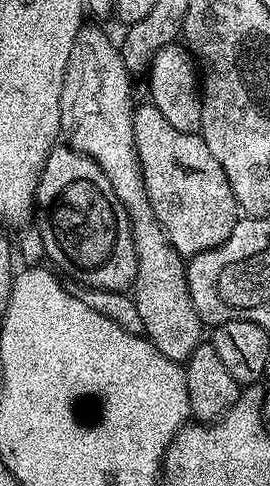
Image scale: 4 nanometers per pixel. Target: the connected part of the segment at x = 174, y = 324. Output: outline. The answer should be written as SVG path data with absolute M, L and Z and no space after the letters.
M86 23L77 32L75 42L71 46L71 58L65 67L65 77L63 78L63 94L61 95L61 131L69 132L68 147L82 152L84 156L89 156L103 174L107 174L107 182L111 182L111 190L123 202L123 206L129 215L129 225L133 227L133 245L137 255L137 276L133 279L131 297L138 307L139 316L143 320L145 327L144 335L167 358L184 362L201 343L203 343L203 325L199 314L193 305L191 290L187 282L187 260L181 256L175 246L167 238L155 210L147 196L147 186L143 182L141 173L141 163L137 157L135 146L135 134L133 133L133 110L135 99L133 100L133 88L131 77L127 66L123 66L121 49L107 33L96 23Z

